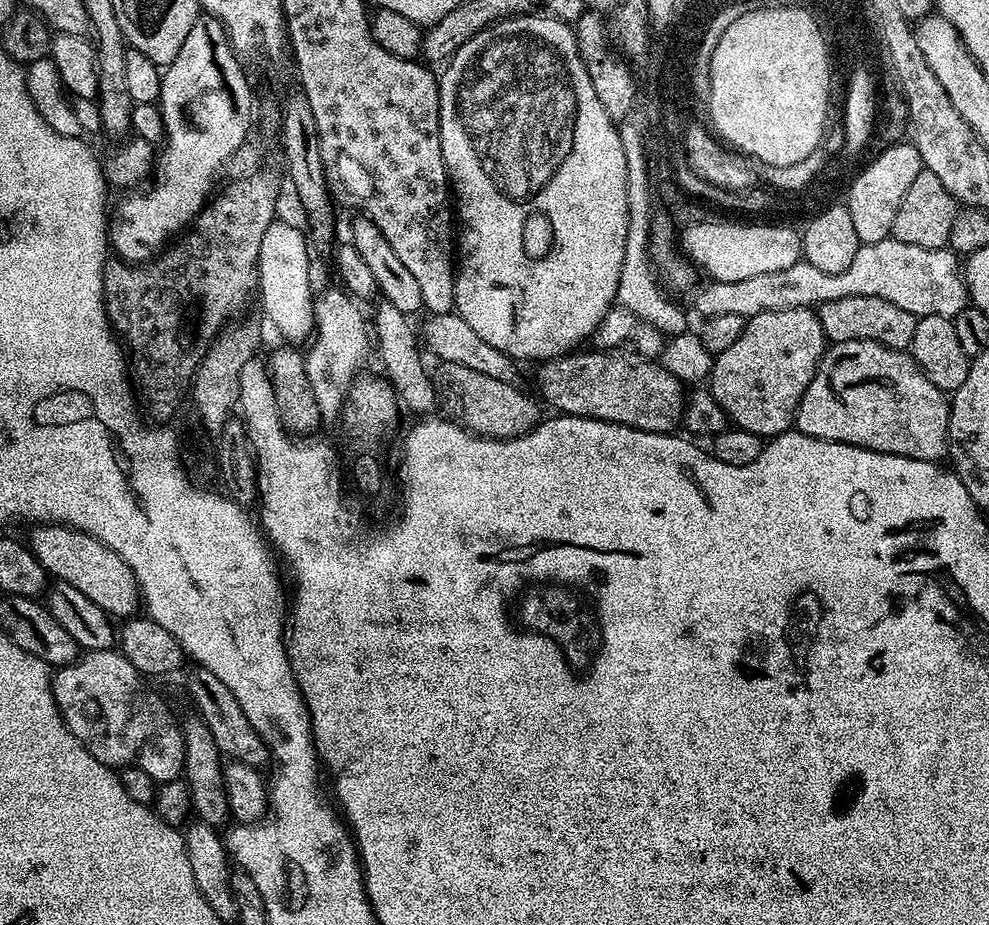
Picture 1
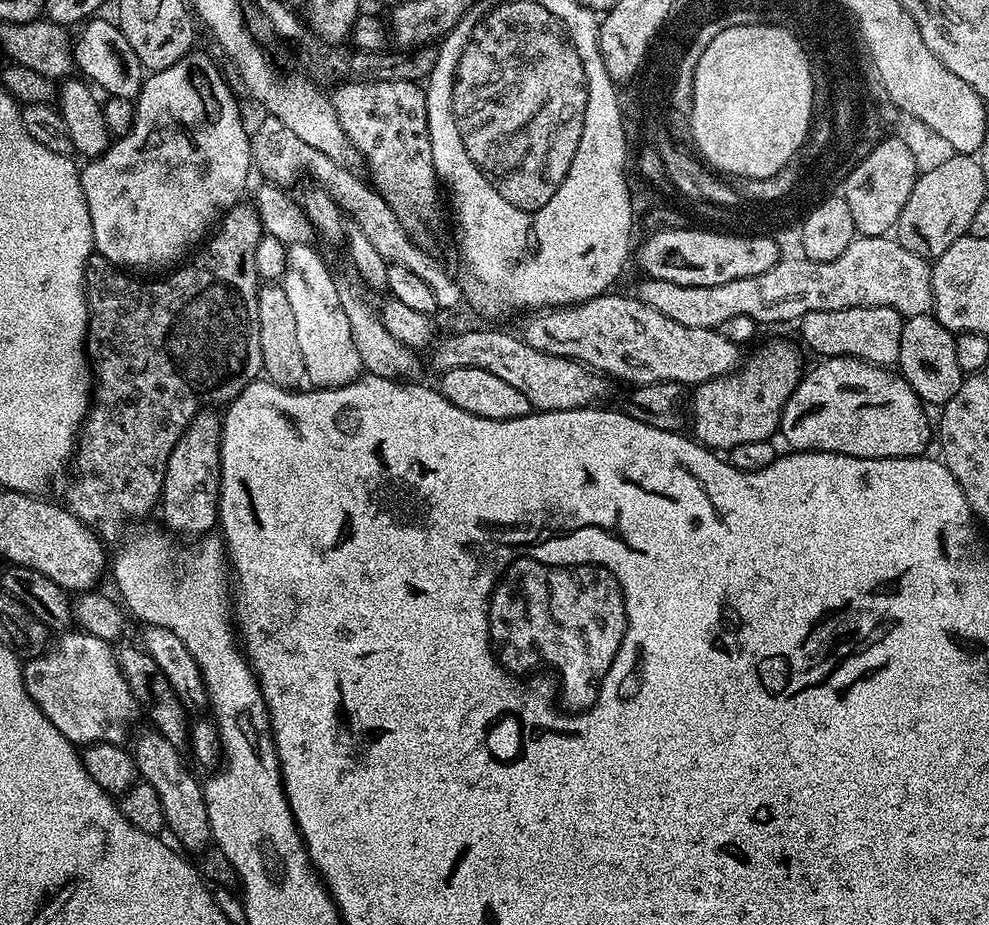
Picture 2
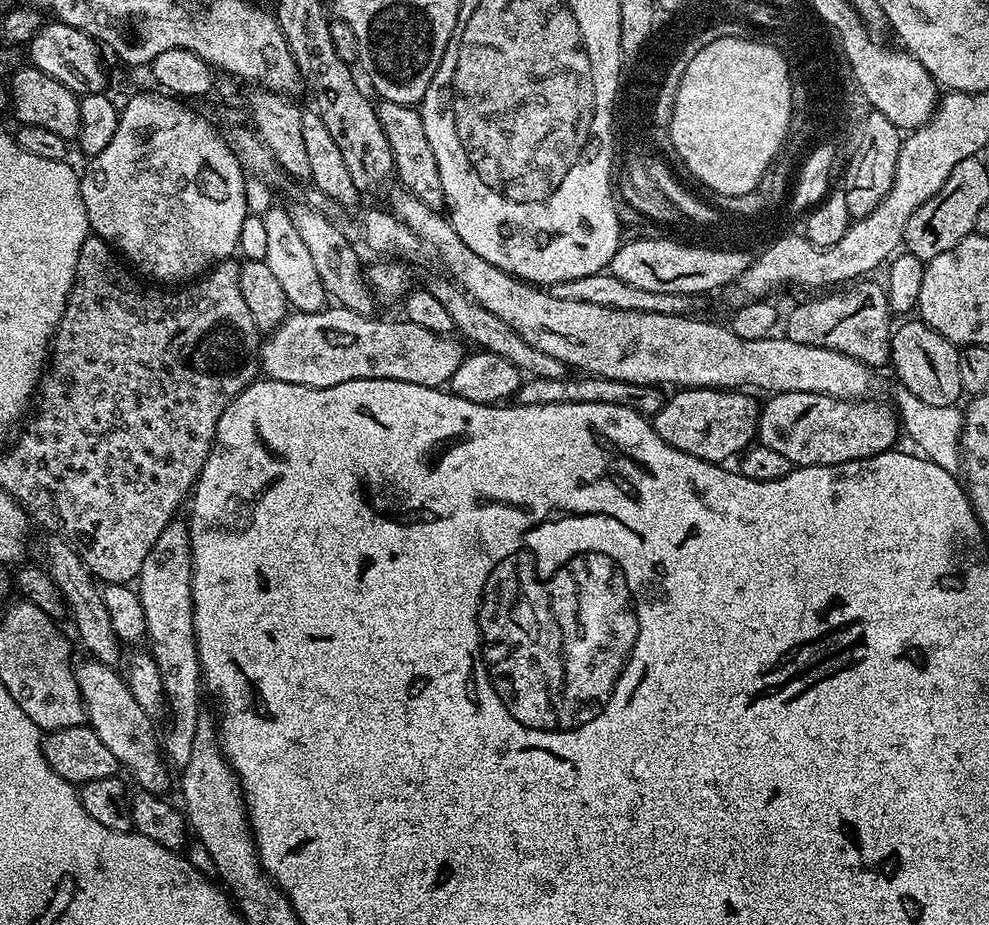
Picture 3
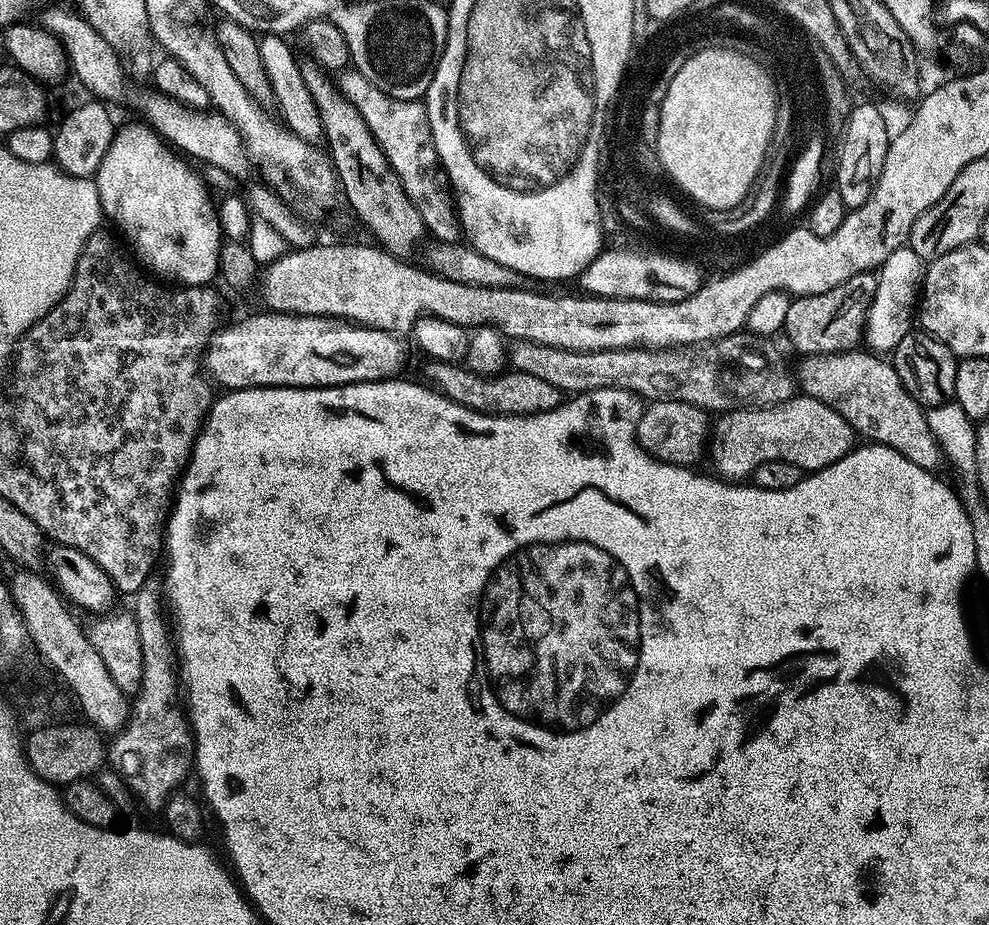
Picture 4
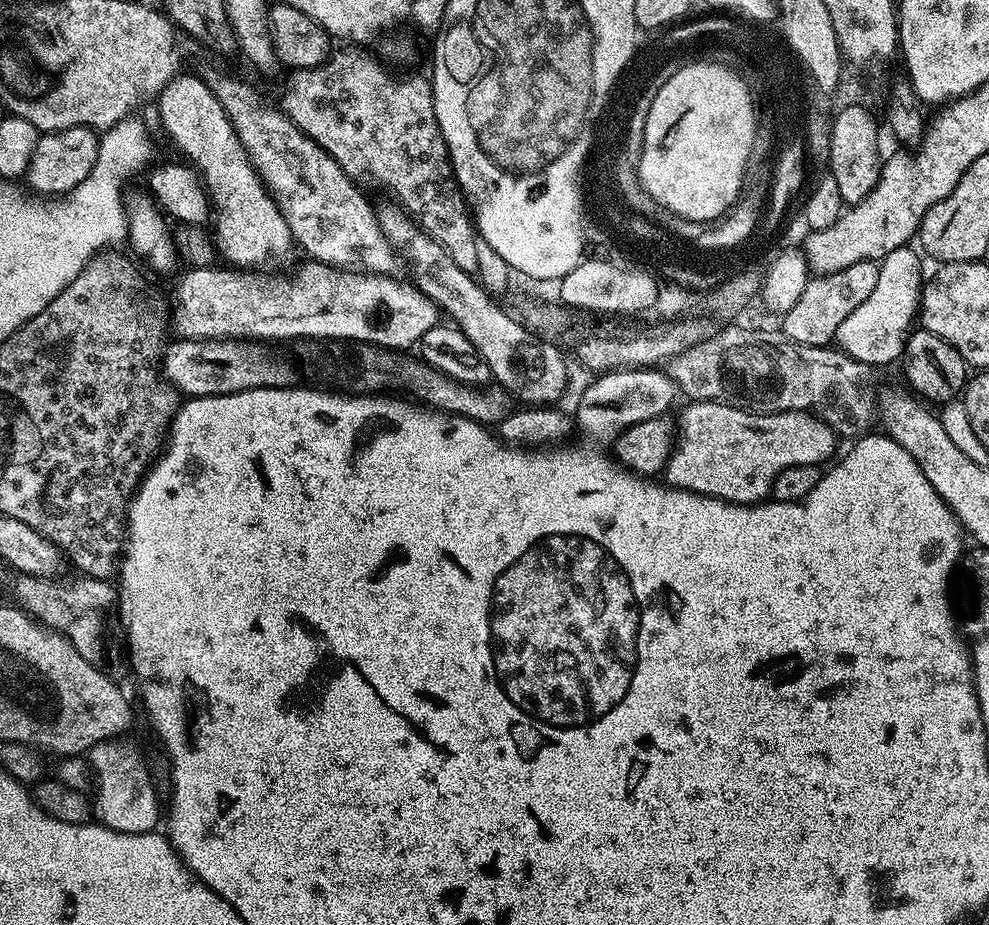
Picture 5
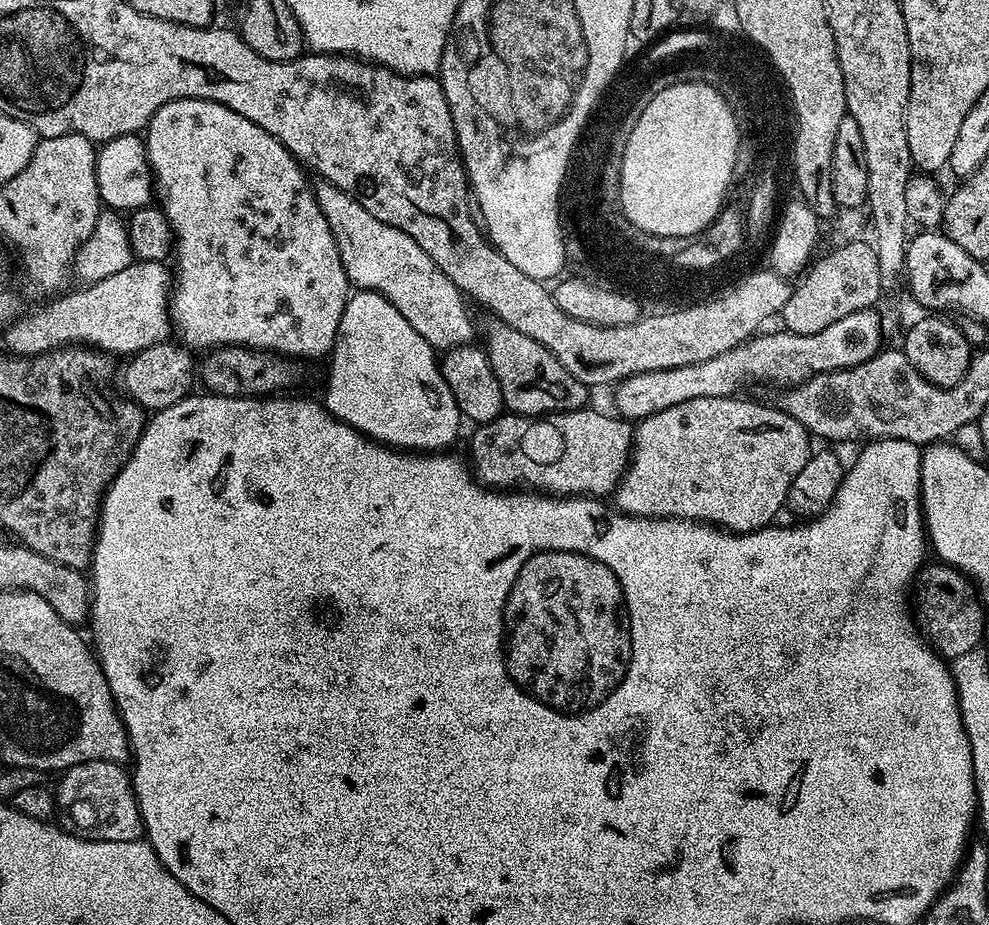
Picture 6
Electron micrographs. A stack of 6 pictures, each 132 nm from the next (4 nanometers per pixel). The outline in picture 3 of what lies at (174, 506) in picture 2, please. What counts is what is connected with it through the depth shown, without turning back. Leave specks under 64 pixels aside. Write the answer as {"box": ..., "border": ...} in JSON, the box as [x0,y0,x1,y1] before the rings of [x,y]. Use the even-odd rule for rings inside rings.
{"box":[138,519,202,769],"border":[[[183,519],[171,520],[158,534],[154,550],[146,554],[138,577],[138,591],[148,627],[147,639],[164,683],[167,707],[172,708],[172,729],[162,736],[162,751],[177,769],[184,769],[194,750],[198,730],[202,673],[200,655],[196,649],[196,631],[192,621],[192,539],[189,525]]]}

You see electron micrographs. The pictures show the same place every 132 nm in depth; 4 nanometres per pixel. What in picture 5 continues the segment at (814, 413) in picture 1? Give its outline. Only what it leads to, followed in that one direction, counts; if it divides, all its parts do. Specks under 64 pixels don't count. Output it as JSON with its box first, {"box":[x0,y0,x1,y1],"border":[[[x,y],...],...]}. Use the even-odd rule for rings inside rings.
{"box":[662,400,838,505],"border":[[[698,400],[687,406],[689,408],[680,416],[680,424],[678,420],[678,439],[662,472],[663,479],[668,479],[665,481],[681,492],[712,496],[715,500],[725,500],[727,504],[754,505],[767,501],[782,470],[803,464],[823,465],[824,460],[833,459],[832,451],[838,443],[838,437],[831,426],[811,412],[753,414],[746,408],[719,404],[717,400]]]}

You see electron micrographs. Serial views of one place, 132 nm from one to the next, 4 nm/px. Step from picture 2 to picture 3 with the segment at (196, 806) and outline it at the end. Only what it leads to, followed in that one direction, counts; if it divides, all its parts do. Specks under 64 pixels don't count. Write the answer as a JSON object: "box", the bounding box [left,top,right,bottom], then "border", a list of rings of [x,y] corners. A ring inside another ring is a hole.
{"box":[75,658,174,794],"border":[[[84,658],[81,664],[79,661],[75,669],[80,697],[84,699],[87,723],[98,734],[98,738],[102,738],[105,746],[110,746],[110,754],[118,758],[121,769],[125,773],[128,771],[141,789],[157,794],[166,793],[171,784],[173,787],[174,776],[168,773],[169,765],[162,751],[161,737],[158,732],[156,736],[156,728],[152,725],[153,717],[142,710],[134,694],[130,694],[127,680],[113,665],[91,658]]]}

